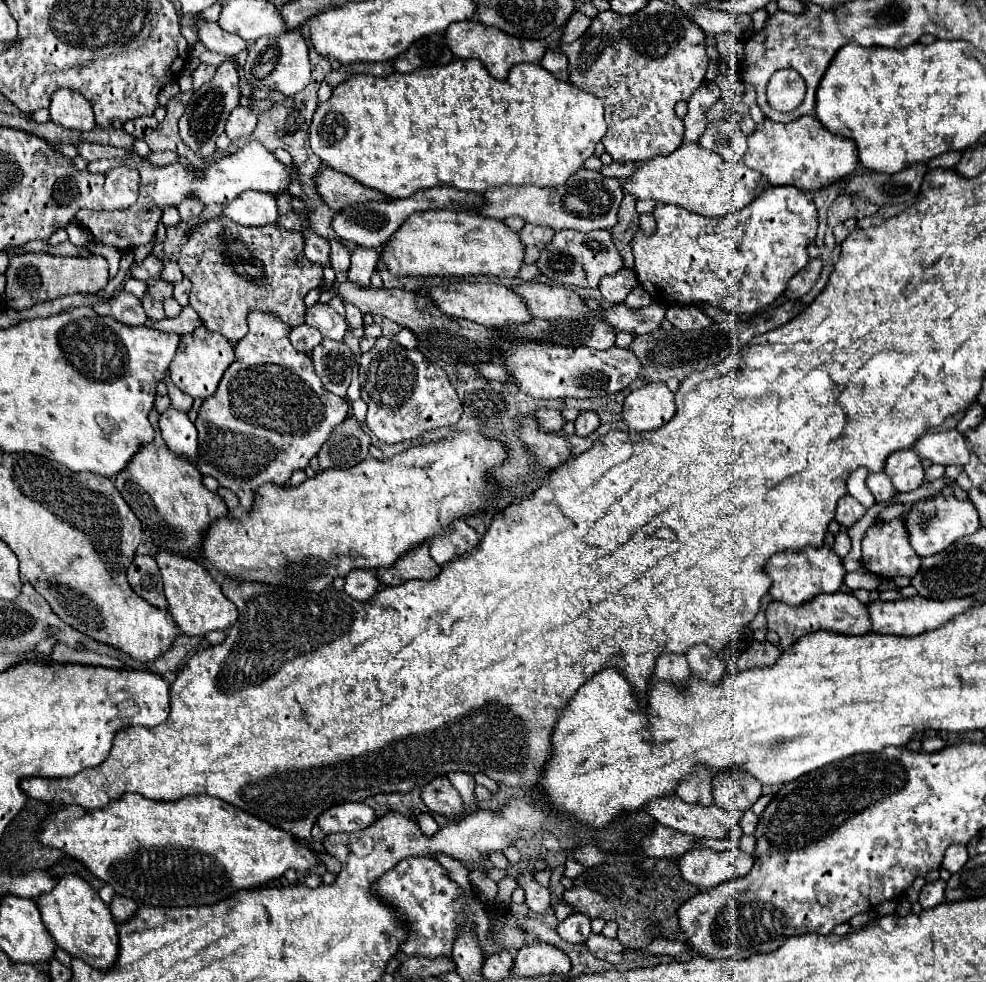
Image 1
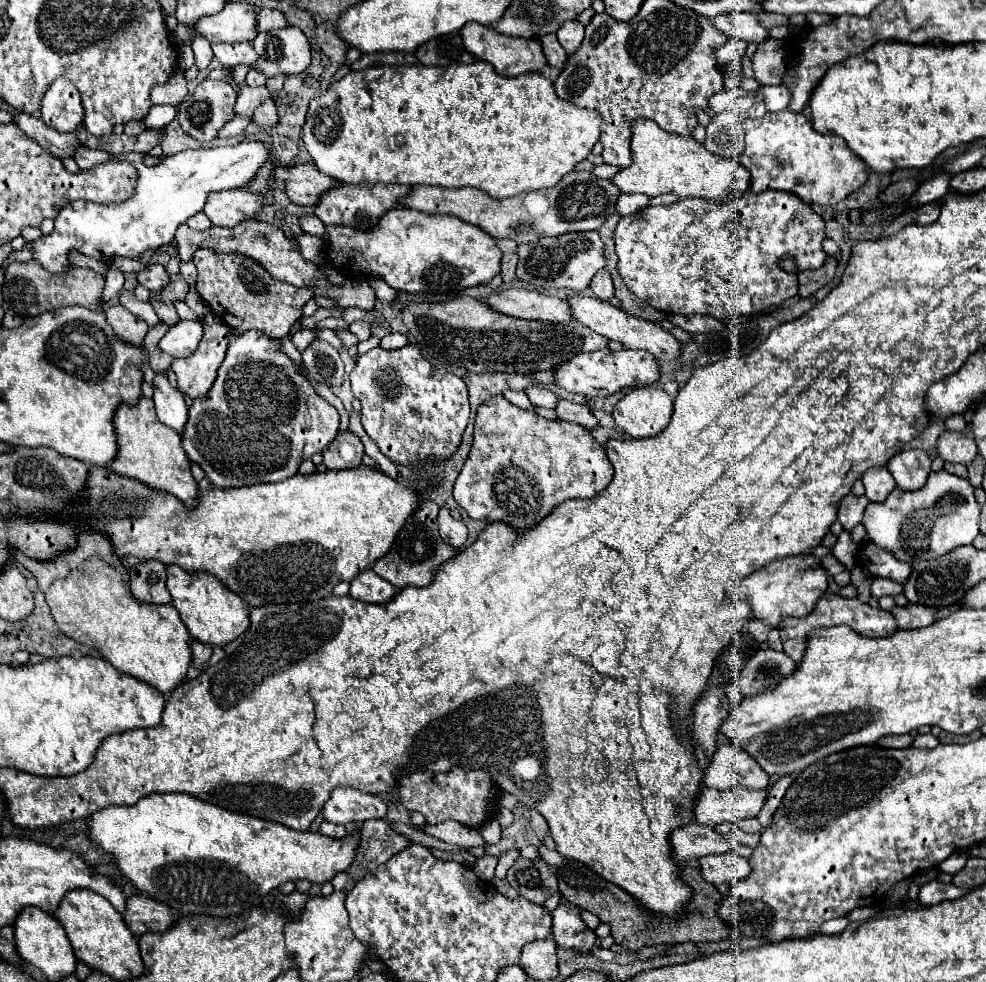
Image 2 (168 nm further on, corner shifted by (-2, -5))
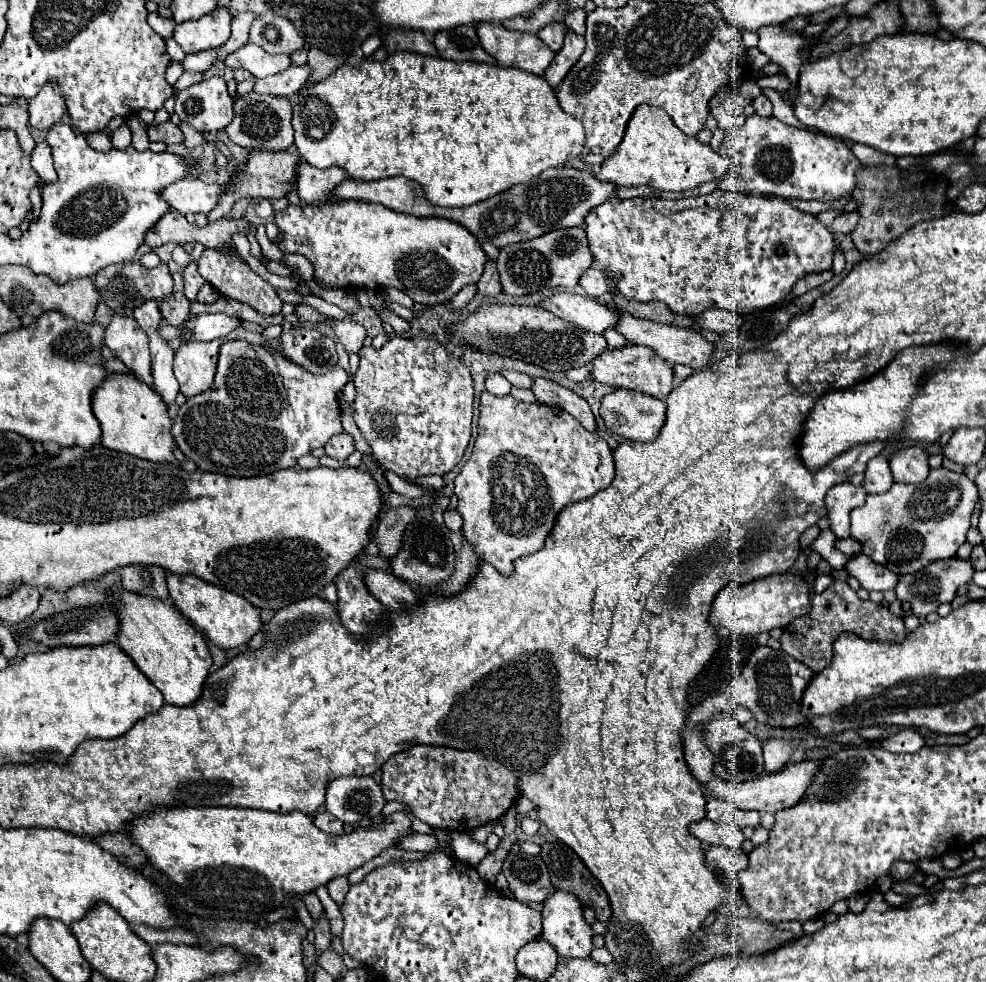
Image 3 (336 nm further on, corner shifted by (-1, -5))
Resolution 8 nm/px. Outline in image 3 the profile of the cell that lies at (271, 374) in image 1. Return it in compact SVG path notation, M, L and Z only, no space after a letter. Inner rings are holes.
M228 340L220 346L218 370L212 388L200 396L188 398L180 406L172 424L172 434L186 458L196 462L204 472L250 478L294 468L300 456L310 454L314 448L322 448L332 436L342 432L336 390L346 382L348 376L340 366L334 366L324 376L314 376L268 348L252 346L246 340Z

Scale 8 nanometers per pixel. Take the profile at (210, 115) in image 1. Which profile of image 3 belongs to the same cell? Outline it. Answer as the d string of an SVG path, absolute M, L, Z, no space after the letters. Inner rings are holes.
M212 76L194 84L186 90L180 90L176 96L174 112L180 116L180 122L192 126L198 132L218 132L224 130L234 118L234 98L226 90L226 82L220 76Z

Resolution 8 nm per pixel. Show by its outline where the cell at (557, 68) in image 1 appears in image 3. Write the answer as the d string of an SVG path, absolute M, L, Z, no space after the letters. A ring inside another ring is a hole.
M554 22L554 24L548 24L546 28L542 28L542 30L538 32L538 38L540 38L550 50L560 52L566 30L568 30L568 28L566 28L564 22Z

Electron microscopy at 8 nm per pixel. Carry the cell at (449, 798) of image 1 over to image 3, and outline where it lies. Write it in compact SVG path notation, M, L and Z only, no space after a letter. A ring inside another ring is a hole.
M422 744L408 748L406 752L398 752L398 756L390 756L390 760L382 766L382 790L386 800L406 802L422 822L448 832L472 832L478 826L494 822L518 798L516 776L502 764L482 758L478 756L478 752L458 752L454 748L426 748Z

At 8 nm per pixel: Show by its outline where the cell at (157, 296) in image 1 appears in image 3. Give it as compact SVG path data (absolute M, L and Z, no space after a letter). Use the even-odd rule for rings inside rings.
M176 272L176 274L172 274L172 278L174 278L174 292L170 296L164 296L158 302L158 308L160 308L160 312L162 312L162 316L164 316L164 320L168 324L180 326L190 316L190 302L184 296L184 280L182 280L182 274Z

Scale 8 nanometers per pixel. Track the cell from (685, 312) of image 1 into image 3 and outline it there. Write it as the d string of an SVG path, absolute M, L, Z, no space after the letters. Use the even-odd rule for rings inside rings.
M706 310L698 316L694 316L694 322L704 328L704 330L712 330L712 332L718 332L718 334L724 334L724 332L732 332L736 328L740 328L742 324L742 318L734 312L726 312L726 310Z

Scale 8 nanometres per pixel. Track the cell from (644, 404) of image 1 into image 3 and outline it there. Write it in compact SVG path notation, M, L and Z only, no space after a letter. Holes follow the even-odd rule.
M614 390L612 394L602 398L602 406L600 406L600 416L604 418L604 424L610 432L626 438L626 440L654 440L660 432L660 428L664 426L666 420L666 402L658 400L654 396L648 394L640 394L634 390Z

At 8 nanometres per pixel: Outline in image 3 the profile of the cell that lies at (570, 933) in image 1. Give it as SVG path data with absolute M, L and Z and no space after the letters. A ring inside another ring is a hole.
M556 890L542 910L542 938L548 940L562 958L588 958L592 944L592 928L584 922L582 906L576 896Z

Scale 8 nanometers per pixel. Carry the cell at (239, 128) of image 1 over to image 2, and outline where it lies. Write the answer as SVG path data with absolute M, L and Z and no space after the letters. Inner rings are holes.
M243 86L239 90L239 96L237 96L237 104L235 104L235 112L237 114L245 114L251 118L253 110L267 98L267 94L271 94L265 86Z

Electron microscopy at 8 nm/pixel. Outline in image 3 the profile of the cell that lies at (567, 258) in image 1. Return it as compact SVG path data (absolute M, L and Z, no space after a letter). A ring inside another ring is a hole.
M584 226L554 230L540 238L526 240L522 244L504 246L498 256L498 272L502 290L520 296L530 292L540 292L544 286L548 288L574 288L578 286L580 276L594 264L594 256L588 246Z

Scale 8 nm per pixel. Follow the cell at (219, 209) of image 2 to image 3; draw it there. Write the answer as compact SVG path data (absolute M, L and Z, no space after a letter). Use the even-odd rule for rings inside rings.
M200 178L180 180L166 188L166 200L180 214L210 214L222 196L222 188L218 184L208 184Z

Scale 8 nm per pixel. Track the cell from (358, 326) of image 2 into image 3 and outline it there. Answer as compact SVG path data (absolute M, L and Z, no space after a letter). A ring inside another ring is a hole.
M334 320L332 330L340 344L344 344L346 352L360 352L362 342L366 338L366 330L362 324L354 320Z

